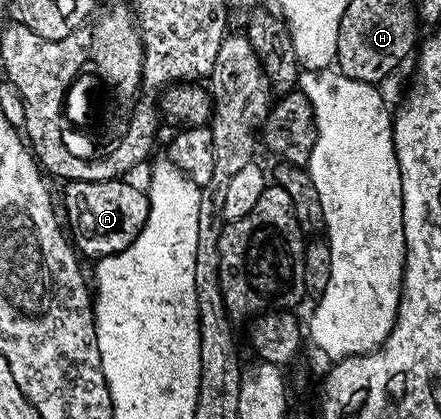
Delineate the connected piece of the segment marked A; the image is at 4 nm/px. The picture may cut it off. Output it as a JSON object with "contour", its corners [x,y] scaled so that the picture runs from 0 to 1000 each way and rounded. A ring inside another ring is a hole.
{"contour":[[[283,425],[261,430],[159,430],[145,442],[147,506],[143,496],[143,525],[152,537],[154,561],[161,566],[172,599],[186,613],[256,611],[263,601],[288,597],[288,587],[297,587],[297,578],[306,578],[306,568],[324,549],[338,508],[338,470],[322,451],[317,458],[306,442],[290,439],[288,432],[290,427]]]}

